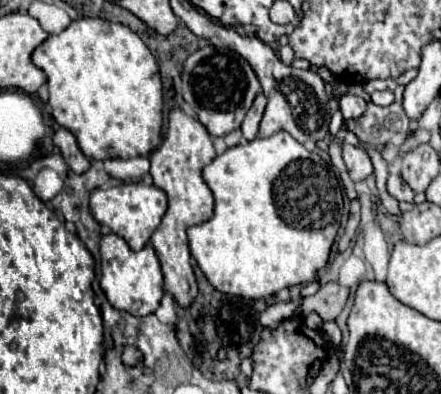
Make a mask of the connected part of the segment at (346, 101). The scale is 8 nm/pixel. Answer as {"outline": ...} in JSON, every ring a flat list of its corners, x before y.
{"outline":[[344,94,340,98,340,112,346,120,354,120,354,118,362,118,362,114,366,112,366,106,368,102,360,96,350,96,350,94]]}

